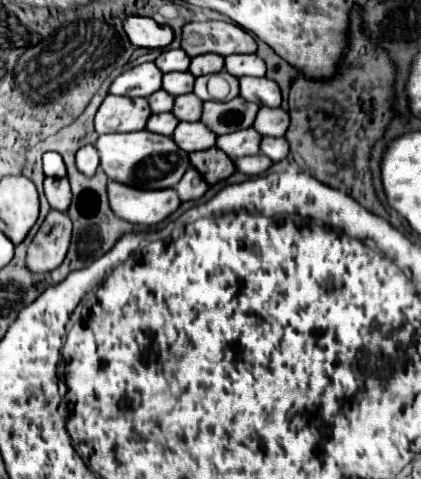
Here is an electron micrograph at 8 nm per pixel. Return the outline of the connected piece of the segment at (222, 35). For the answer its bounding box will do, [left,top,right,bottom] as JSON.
[182,21,256,55]

